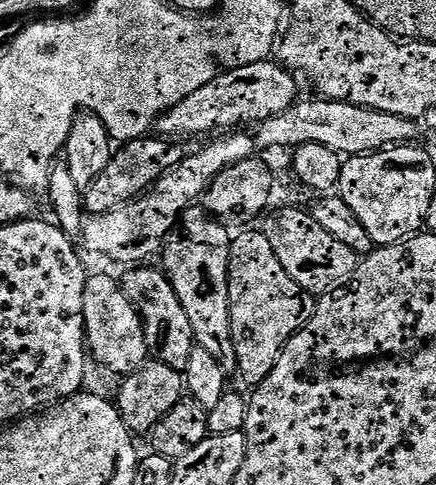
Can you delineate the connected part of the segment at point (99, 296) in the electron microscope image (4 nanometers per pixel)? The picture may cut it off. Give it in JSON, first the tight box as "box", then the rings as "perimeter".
{"box":[83,272,149,374],"perimeter":[[[92,272],[88,276],[83,292],[83,328],[90,356],[94,360],[96,357],[105,368],[112,369],[115,373],[126,374],[132,367],[142,366],[148,360],[149,338],[136,302],[128,296],[124,286],[120,285],[107,273]]]}

